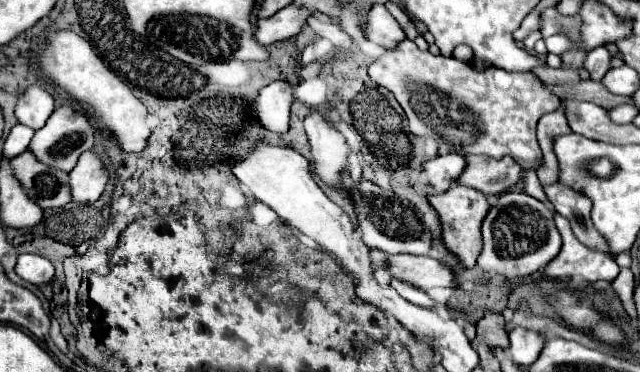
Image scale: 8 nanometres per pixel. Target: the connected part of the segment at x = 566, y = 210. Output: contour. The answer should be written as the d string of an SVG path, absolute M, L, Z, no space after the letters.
M559 180L553 184L547 184L543 190L549 196L549 200L553 202L555 212L559 212L561 216L565 216L571 222L575 236L585 246L597 248L601 252L609 252L607 242L601 240L597 228L591 222L591 200L585 194L571 190L569 186L561 184Z

